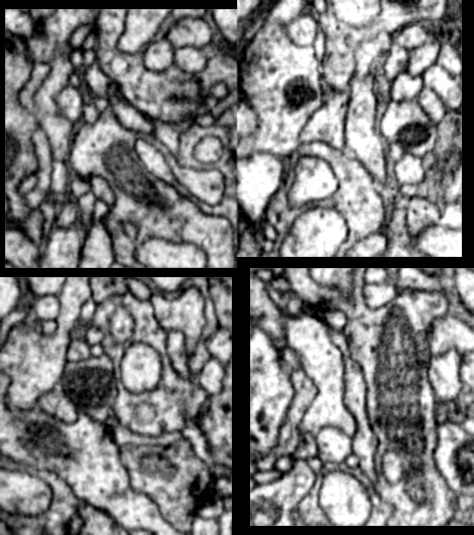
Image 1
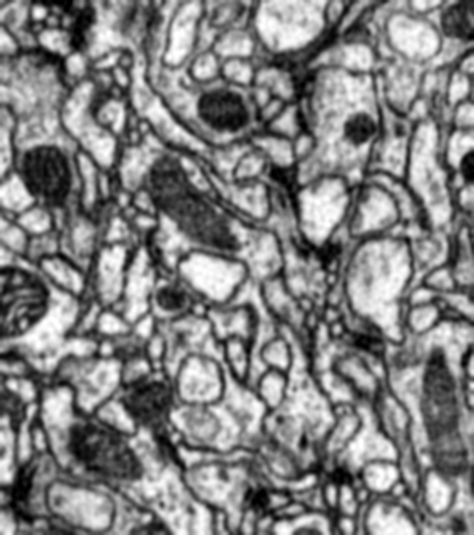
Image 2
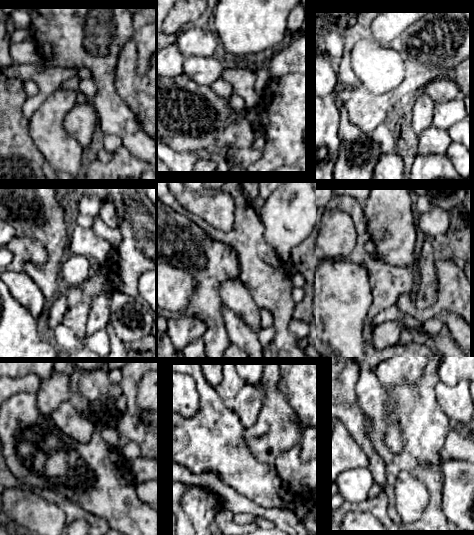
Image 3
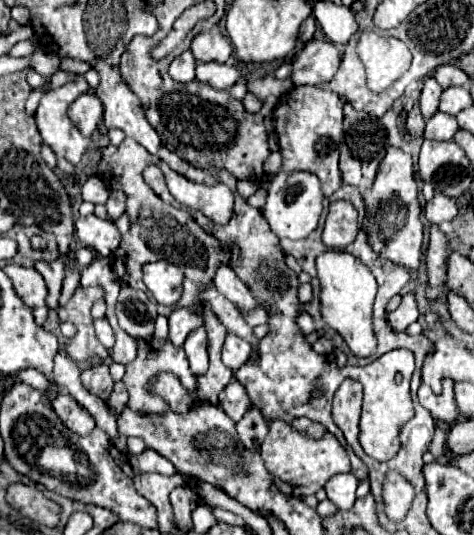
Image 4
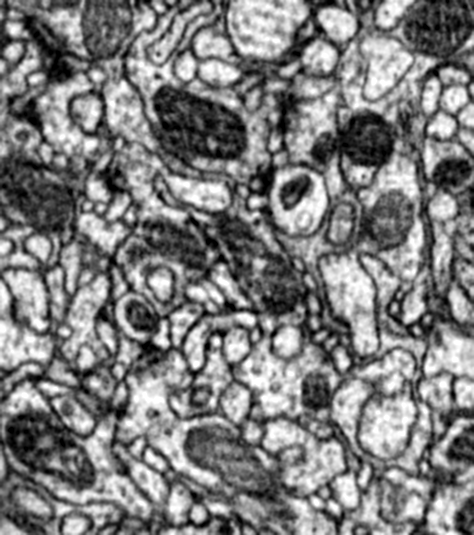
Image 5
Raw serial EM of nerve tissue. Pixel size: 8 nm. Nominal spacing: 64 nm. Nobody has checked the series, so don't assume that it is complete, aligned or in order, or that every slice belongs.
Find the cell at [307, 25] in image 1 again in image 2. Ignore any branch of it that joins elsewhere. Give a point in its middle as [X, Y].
[357, 57]

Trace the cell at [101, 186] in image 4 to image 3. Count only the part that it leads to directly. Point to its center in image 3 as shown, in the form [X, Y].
[90, 206]

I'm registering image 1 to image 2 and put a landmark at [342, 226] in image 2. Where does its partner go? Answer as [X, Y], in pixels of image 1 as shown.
[278, 195]

